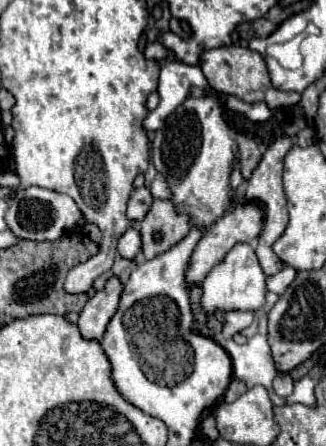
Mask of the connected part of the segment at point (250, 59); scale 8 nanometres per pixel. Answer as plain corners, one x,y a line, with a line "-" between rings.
230,45
230,47
216,47
216,49
208,49
204,53
200,53
200,69
204,71
210,87
216,93
228,93
228,95
236,95
238,99
242,99
244,103
266,103
270,109
276,107
288,107
288,105
296,105
300,103
300,93
284,93
272,87
268,71
266,71
266,63
262,59
262,55
240,47
240,45

